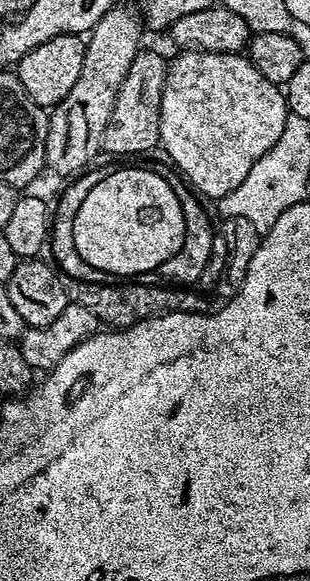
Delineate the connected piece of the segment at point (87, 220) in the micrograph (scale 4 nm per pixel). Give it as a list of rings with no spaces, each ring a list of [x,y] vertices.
[[[154,168],[115,169],[104,172],[101,183],[81,199],[77,215],[73,219],[73,243],[75,256],[99,273],[112,273],[115,279],[135,279],[138,273],[162,270],[165,259],[177,255],[185,235],[185,219],[181,215],[181,203],[163,176]]]

